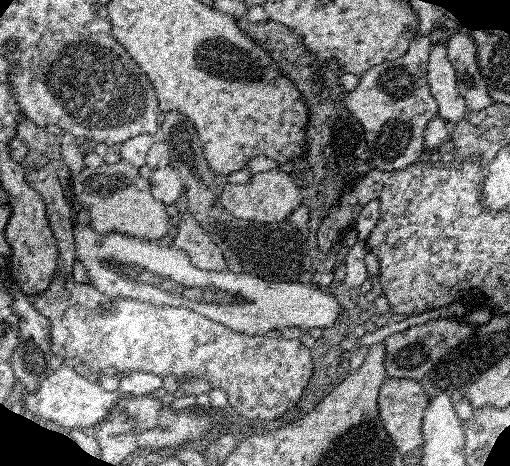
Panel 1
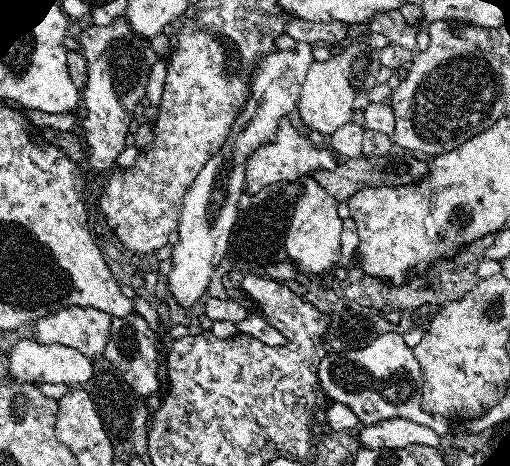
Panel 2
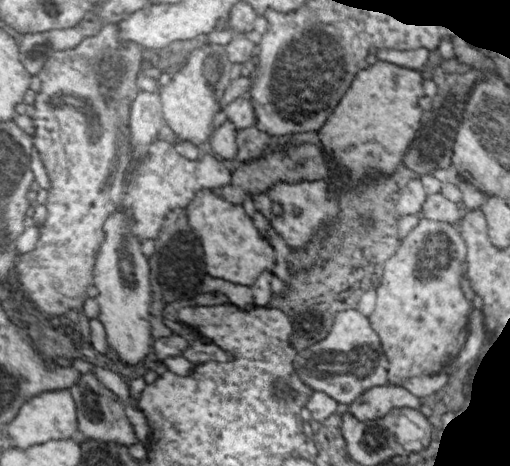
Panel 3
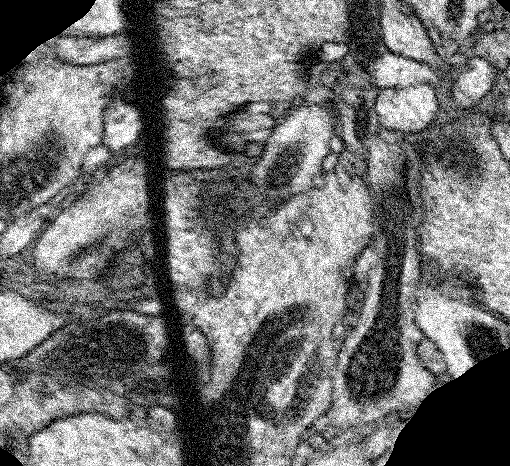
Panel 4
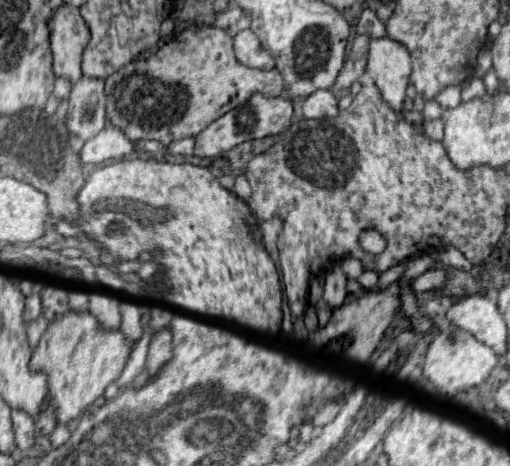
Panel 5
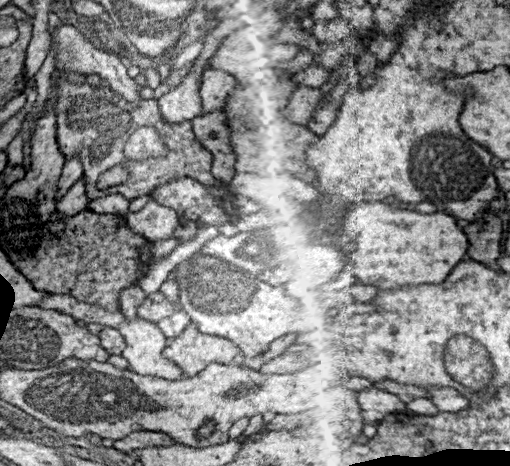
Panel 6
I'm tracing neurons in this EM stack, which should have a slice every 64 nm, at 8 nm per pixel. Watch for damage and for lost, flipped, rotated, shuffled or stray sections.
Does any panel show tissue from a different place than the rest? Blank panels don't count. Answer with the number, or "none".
6

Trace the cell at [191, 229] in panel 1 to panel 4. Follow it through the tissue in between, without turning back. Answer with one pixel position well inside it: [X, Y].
[273, 330]

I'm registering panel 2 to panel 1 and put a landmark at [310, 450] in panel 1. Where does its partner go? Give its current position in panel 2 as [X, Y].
[57, 231]

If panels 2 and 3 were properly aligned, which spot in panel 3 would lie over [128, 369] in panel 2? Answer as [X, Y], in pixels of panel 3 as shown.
[108, 436]

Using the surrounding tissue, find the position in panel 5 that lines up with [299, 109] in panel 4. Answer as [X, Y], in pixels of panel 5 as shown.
[368, 301]

